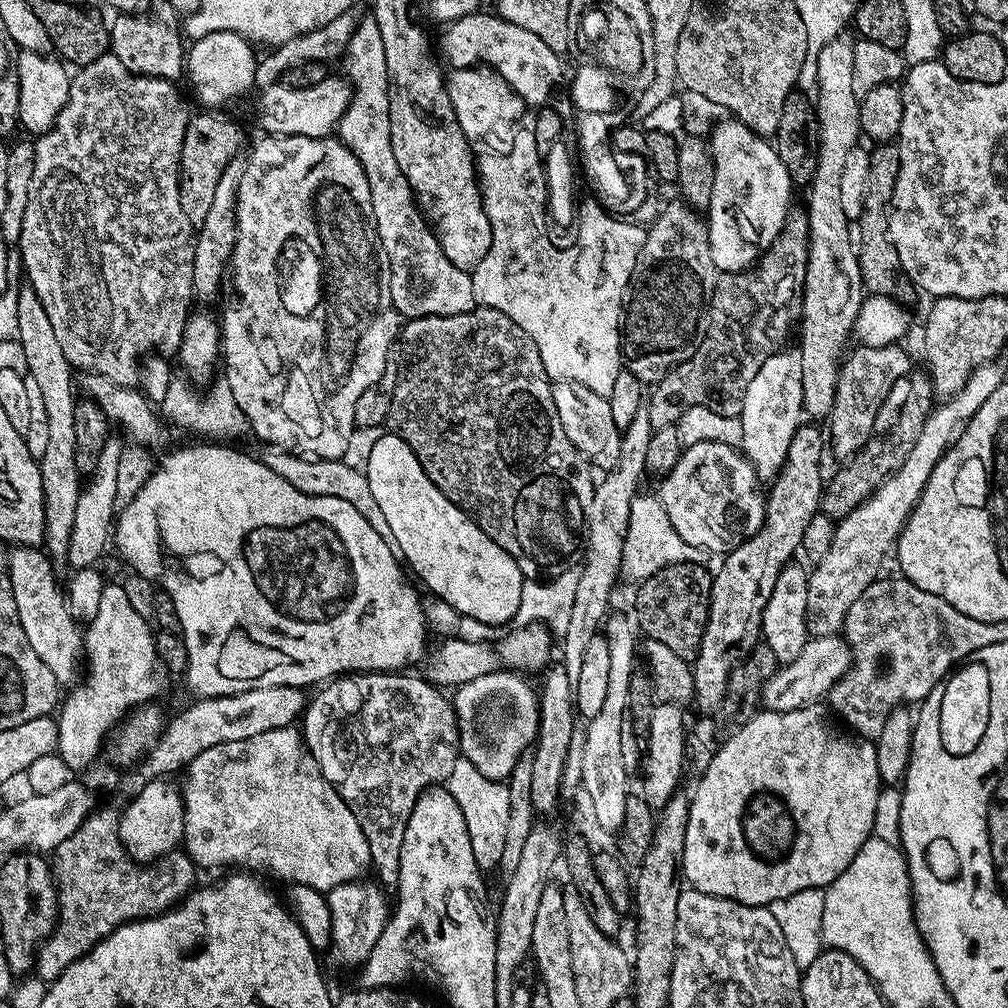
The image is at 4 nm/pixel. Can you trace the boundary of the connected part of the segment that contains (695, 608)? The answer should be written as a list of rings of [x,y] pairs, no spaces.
[[[691,563],[674,564],[669,568],[660,569],[652,577],[646,577],[639,581],[636,592],[636,616],[635,623],[639,631],[645,637],[654,642],[666,642],[678,658],[689,662],[695,661],[700,653],[700,643],[703,640],[703,634],[708,626],[708,605],[710,601],[709,593],[712,591],[713,577],[704,573],[705,569],[700,566],[693,566]]]

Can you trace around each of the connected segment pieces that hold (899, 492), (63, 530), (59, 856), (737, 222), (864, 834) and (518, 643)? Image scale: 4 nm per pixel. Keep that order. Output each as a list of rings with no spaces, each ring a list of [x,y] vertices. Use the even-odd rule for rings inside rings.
[[[996,366],[976,368],[968,381],[964,383],[962,390],[941,403],[944,404],[941,408],[940,405],[933,407],[932,411],[928,413],[922,430],[912,441],[910,454],[904,459],[898,471],[892,473],[870,499],[862,501],[849,516],[843,517],[836,524],[836,533],[832,535],[833,544],[830,546],[830,550],[824,559],[814,564],[808,577],[807,622],[813,637],[835,636],[843,629],[844,619],[847,617],[850,606],[854,606],[854,598],[858,598],[862,594],[862,590],[866,590],[866,586],[870,586],[881,575],[880,567],[884,564],[884,555],[887,552],[889,555],[893,551],[896,541],[900,539],[900,531],[908,521],[913,506],[919,502],[922,490],[926,486],[928,476],[934,470],[934,466],[944,457],[956,437],[964,431],[965,426],[972,420],[972,415],[982,406],[982,402],[986,402],[986,398],[990,398],[990,394],[994,394],[994,390],[998,390],[1001,382],[1002,376]]]
[[[42,302],[16,308],[20,328],[18,344],[24,351],[24,364],[29,372],[27,375],[30,380],[32,375],[31,383],[34,388],[36,383],[35,391],[42,398],[42,402],[46,402],[46,418],[50,426],[50,442],[46,442],[46,454],[38,461],[44,491],[44,539],[47,551],[53,557],[64,558],[68,554],[75,507],[82,489],[82,475],[75,464],[78,436],[76,438],[76,392],[72,389],[74,369],[68,363],[66,354],[62,354],[62,346],[58,346],[54,326],[50,326],[50,318],[46,318]]]
[[[97,807],[66,842],[54,849],[60,914],[56,929],[40,945],[34,965],[35,975],[45,982],[58,979],[115,928],[161,915],[177,907],[197,887],[198,866],[183,850],[169,852],[151,866],[136,863],[120,840],[120,815],[112,808]]]
[[[735,118],[726,120],[717,123],[710,133],[714,162],[714,174],[710,179],[712,191],[718,197],[713,199],[710,212],[716,216],[728,213],[724,216],[725,229],[714,222],[708,224],[708,241],[713,246],[720,246],[728,232],[732,232],[734,243],[744,248],[764,250],[775,242],[776,236],[783,230],[787,210],[793,203],[794,185],[775,147],[765,137],[750,131]]]
[[[813,706],[810,708],[799,708],[798,710],[790,710],[789,712],[770,712],[760,710],[753,714],[747,721],[741,723],[736,729],[737,732],[725,742],[721,748],[715,749],[712,761],[708,767],[708,771],[699,777],[700,785],[696,788],[696,797],[691,797],[688,805],[688,825],[686,826],[686,842],[684,843],[684,859],[682,861],[682,876],[691,887],[697,888],[702,894],[710,894],[711,896],[721,896],[727,900],[736,900],[740,904],[758,904],[761,906],[770,906],[775,900],[782,898],[790,898],[790,894],[798,894],[798,890],[810,890],[811,888],[826,889],[828,884],[834,882],[839,875],[846,870],[848,864],[859,853],[859,848],[869,838],[870,833],[875,826],[875,808],[878,806],[878,798],[882,789],[882,781],[878,774],[878,754],[876,753],[876,745],[871,739],[864,739],[857,734],[849,734],[839,732],[836,728],[831,728],[824,721],[823,707]],[[758,786],[766,786],[766,788],[784,788],[790,796],[790,804],[794,808],[796,814],[800,814],[800,838],[796,844],[796,850],[788,862],[776,864],[776,868],[772,868],[774,864],[762,864],[758,862],[758,858],[750,856],[748,850],[744,850],[744,844],[740,848],[738,842],[734,842],[734,826],[738,820],[738,814],[742,810],[742,804],[746,800],[746,796],[756,790]]]
[[[525,623],[518,628],[520,629],[517,632],[501,638],[496,652],[492,652],[488,642],[466,642],[457,638],[441,639],[439,641],[441,644],[436,648],[436,656],[430,657],[431,655],[429,655],[423,661],[423,663],[425,662],[424,669],[422,669],[424,679],[437,686],[445,686],[444,684],[459,686],[466,682],[474,682],[474,678],[493,671],[494,666],[499,665],[496,664],[499,660],[504,663],[501,665],[507,669],[523,670],[525,673],[536,672],[539,668],[539,672],[547,669],[554,660],[552,658],[553,633],[542,623]],[[520,668],[525,668],[525,670]]]

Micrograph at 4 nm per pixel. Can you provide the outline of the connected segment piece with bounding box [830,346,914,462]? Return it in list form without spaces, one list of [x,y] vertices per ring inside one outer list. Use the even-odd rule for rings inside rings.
[[[900,346],[887,348],[857,347],[857,352],[852,353],[841,363],[837,378],[836,396],[830,423],[832,423],[832,436],[830,432],[830,452],[847,462],[873,439],[878,425],[876,419],[880,408],[886,402],[892,387],[898,382],[898,378],[909,375],[914,365]]]

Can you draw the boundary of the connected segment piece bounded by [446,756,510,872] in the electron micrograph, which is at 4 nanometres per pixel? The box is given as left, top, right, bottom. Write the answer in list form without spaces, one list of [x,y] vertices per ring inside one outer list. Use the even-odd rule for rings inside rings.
[[[460,756],[456,759],[446,787],[451,796],[458,802],[463,817],[466,818],[471,850],[474,853],[477,866],[484,872],[497,869],[504,851],[510,817],[510,796],[507,785],[501,781],[486,778],[472,762]]]

